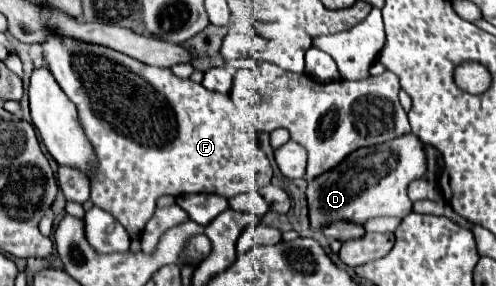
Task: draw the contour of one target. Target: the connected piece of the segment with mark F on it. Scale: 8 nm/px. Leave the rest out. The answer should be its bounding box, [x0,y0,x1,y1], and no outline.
[42,30,272,240]

